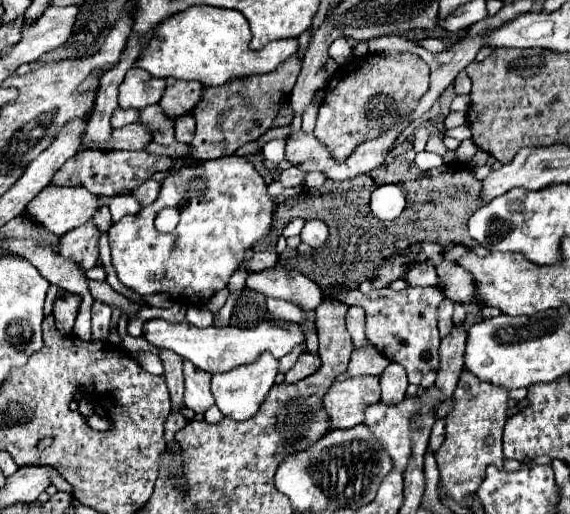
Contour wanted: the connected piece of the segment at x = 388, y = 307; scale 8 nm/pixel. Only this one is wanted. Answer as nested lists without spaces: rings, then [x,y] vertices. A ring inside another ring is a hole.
[[[336,286],[332,298],[348,304],[360,306],[366,312],[366,338],[392,362],[398,362],[406,368],[410,384],[428,388],[436,380],[438,372],[438,306],[444,302],[444,292],[434,288],[406,288],[396,292],[392,288],[372,290],[362,294],[360,290],[350,290],[346,286]]]

